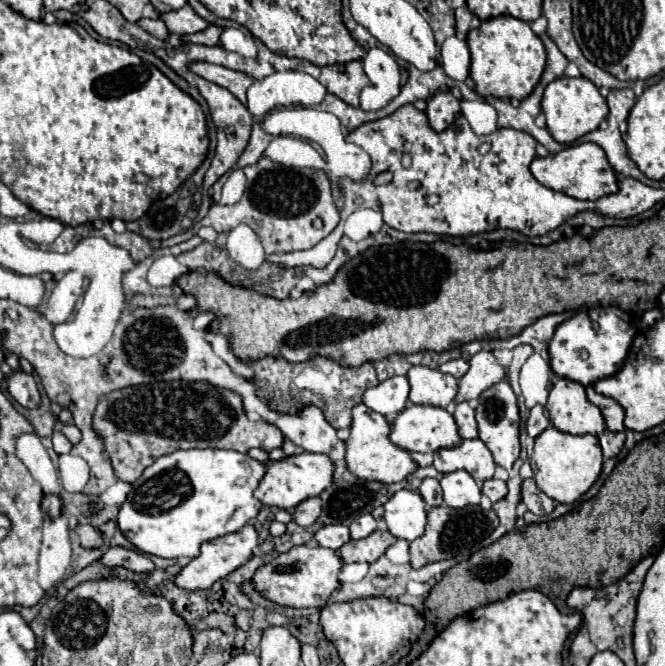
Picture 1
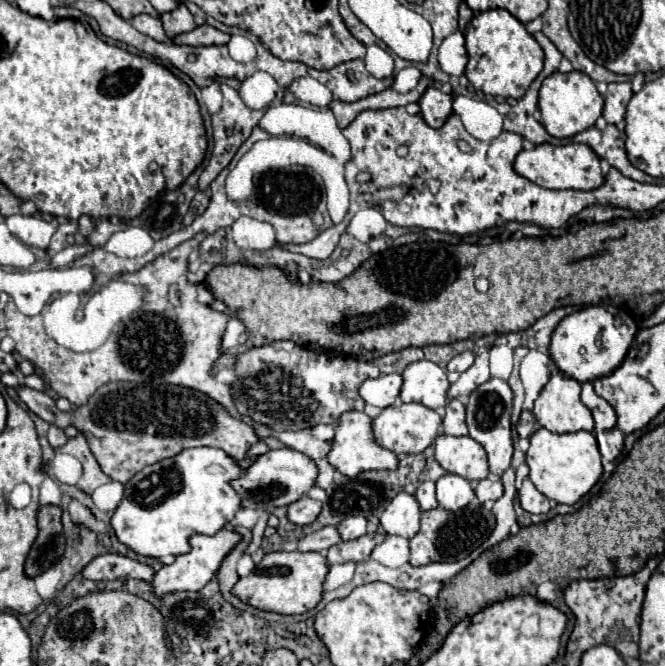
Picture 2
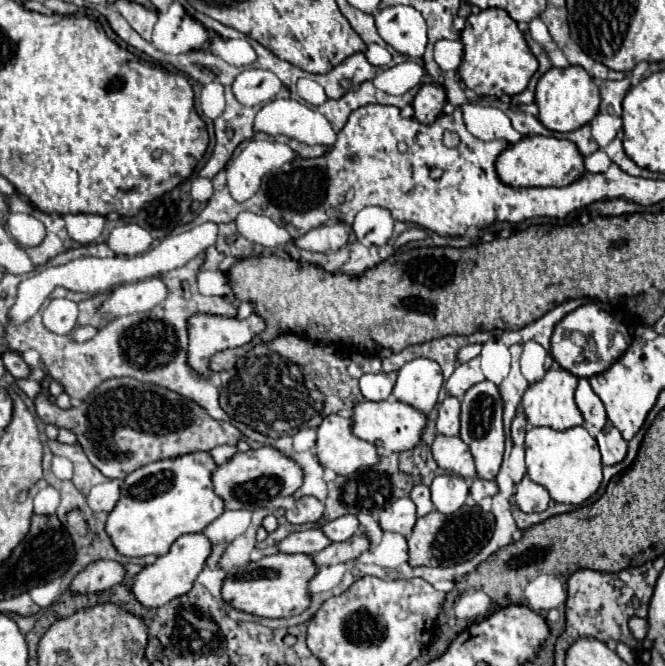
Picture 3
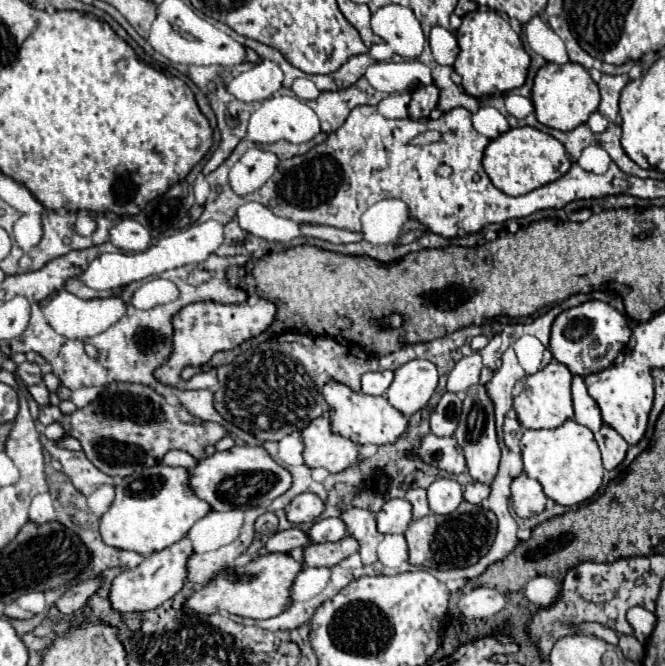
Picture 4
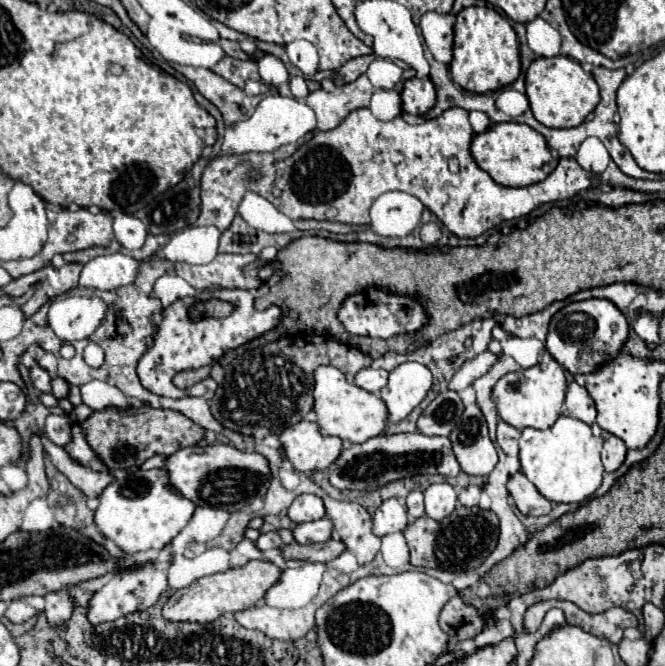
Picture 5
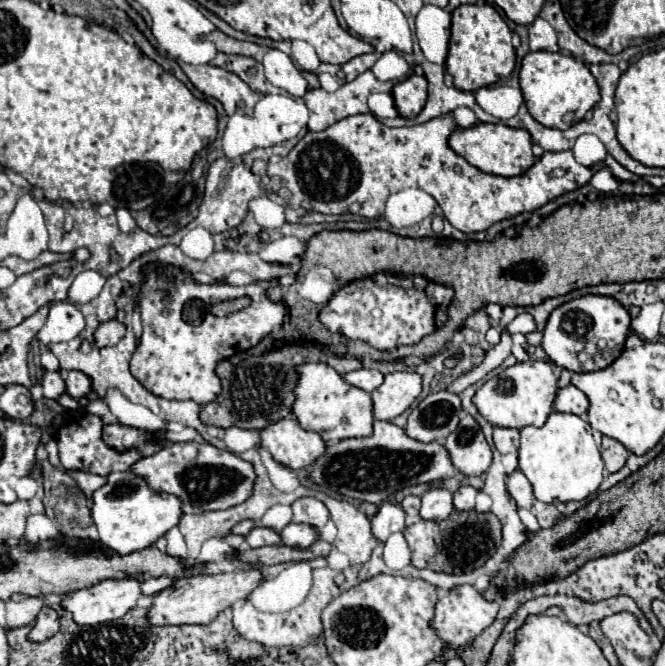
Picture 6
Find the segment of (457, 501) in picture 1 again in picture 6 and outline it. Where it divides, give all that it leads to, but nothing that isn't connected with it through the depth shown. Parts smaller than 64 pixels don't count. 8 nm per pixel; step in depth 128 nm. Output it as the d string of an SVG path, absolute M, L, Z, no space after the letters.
M432 488L422 496L420 516L424 520L444 520L454 510L452 492L446 488Z

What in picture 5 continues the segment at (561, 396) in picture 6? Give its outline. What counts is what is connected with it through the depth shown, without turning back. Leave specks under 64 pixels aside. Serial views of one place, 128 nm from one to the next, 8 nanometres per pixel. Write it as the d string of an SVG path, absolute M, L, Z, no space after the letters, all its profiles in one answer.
M578 382L568 384L564 404L566 404L566 410L572 418L582 420L588 426L596 424L596 406L592 404L592 398L588 396L588 390L584 386L580 386Z

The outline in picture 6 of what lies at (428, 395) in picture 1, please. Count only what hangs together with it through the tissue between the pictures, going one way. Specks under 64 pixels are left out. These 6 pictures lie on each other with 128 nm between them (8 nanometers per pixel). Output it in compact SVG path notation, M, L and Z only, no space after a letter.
M392 372L384 376L384 384L372 392L374 418L394 420L410 408L422 392L422 376L418 372Z

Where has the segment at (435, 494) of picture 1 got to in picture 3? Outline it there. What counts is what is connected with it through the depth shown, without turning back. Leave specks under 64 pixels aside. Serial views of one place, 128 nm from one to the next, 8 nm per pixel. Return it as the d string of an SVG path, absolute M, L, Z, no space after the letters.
M424 484L414 486L414 490L410 492L410 498L414 500L414 504L418 508L418 516L424 516L424 514L428 514L428 512L434 510L434 504L430 500L430 488L428 486L424 486Z

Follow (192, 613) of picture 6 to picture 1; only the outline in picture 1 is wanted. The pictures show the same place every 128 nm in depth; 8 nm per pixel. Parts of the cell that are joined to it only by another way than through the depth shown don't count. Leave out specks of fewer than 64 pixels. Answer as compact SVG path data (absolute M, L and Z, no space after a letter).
M294 546L290 552L280 554L272 562L260 566L254 574L254 586L260 594L264 594L268 600L282 604L282 606L294 606L294 608L308 608L308 606L326 606L328 598L334 590L340 588L338 574L342 570L342 558L322 546Z

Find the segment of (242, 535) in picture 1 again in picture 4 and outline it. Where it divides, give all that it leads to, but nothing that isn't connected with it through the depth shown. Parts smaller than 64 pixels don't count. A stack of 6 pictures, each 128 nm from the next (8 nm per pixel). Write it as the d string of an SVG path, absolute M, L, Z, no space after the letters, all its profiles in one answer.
M188 538L178 540L176 544L154 552L152 556L146 556L144 562L134 568L126 570L120 576L112 580L112 590L110 590L110 602L114 610L118 612L148 612L156 610L162 606L166 600L170 600L174 594L178 594L188 578L188 560L194 554L192 542Z

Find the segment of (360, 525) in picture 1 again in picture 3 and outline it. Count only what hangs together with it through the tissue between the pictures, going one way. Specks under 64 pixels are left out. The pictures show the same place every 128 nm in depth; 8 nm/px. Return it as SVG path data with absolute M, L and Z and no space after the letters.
M342 516L340 520L332 520L332 524L324 524L322 532L332 540L332 542L344 542L352 538L360 530L360 522L356 516Z

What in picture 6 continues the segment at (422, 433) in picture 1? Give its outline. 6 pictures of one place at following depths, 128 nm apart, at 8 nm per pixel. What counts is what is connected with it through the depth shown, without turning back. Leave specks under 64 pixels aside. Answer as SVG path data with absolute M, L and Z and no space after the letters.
M322 362L300 366L294 414L304 430L318 432L324 440L372 436L374 408L370 394L356 386L350 386L332 366Z

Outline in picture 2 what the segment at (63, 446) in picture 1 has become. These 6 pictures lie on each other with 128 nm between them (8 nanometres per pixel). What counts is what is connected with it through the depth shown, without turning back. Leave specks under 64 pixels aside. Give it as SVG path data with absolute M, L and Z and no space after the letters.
M50 426L50 430L48 430L48 442L50 442L52 448L60 448L60 446L64 446L68 442L68 438L66 438L66 434L64 434L62 428Z

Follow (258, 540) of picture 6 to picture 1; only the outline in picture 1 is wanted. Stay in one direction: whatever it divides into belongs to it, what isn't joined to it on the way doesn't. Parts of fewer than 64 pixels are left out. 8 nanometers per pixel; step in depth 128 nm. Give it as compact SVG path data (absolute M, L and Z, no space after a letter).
M330 524L330 526L322 526L316 532L316 542L324 548L330 550L340 550L346 542L350 542L350 528L344 524Z

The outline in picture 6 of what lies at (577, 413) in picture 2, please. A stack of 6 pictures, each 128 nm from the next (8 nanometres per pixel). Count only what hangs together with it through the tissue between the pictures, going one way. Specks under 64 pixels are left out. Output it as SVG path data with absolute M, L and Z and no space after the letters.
M528 360L522 364L514 364L506 368L502 374L490 378L474 396L474 404L478 406L480 414L492 426L504 428L518 428L524 426L544 426L548 416L554 410L554 400L558 392L558 378L554 374L552 364Z

